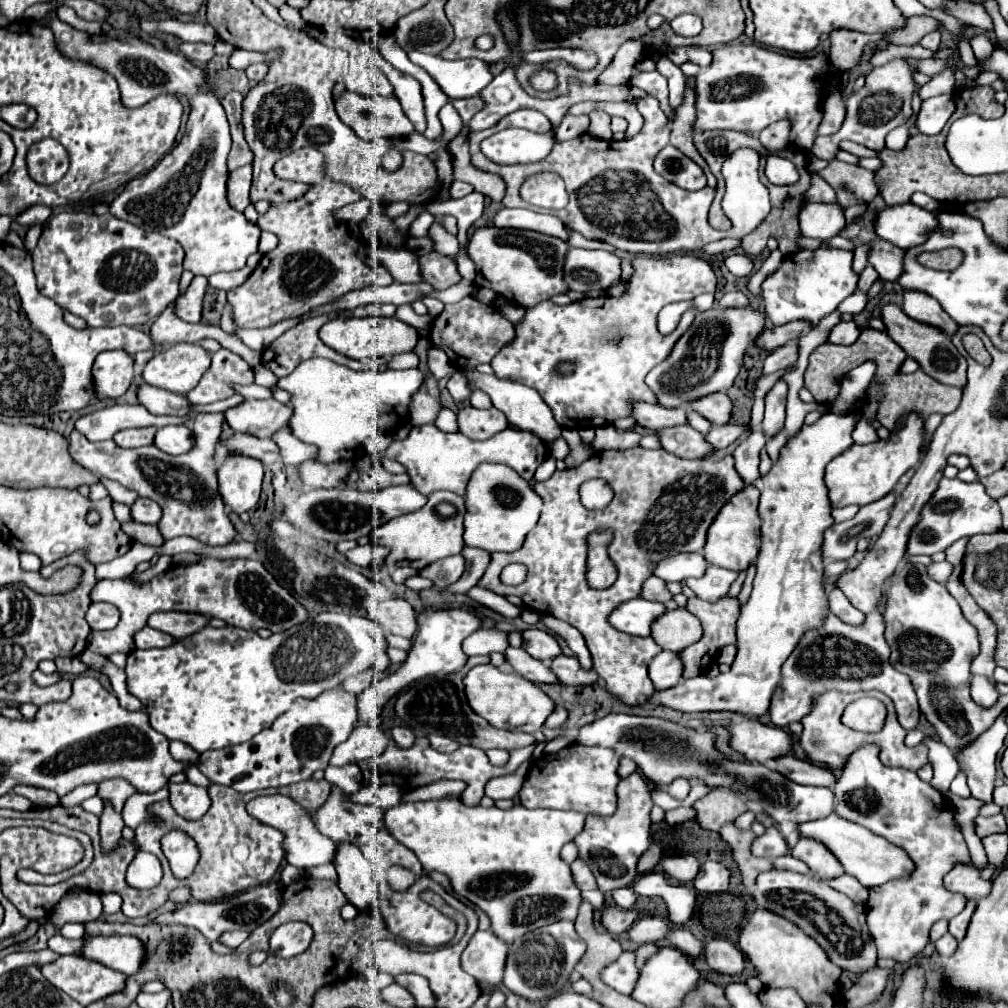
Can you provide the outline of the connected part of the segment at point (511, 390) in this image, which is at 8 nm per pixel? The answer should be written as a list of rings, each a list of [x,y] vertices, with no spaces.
[[[462,370],[466,374],[466,378],[470,382],[476,382],[476,386],[480,386],[480,390],[484,390],[490,398],[492,398],[492,404],[504,412],[506,420],[520,428],[520,430],[526,430],[526,432],[532,432],[534,436],[542,438],[544,442],[550,442],[550,440],[556,440],[560,438],[560,426],[556,424],[550,408],[544,404],[544,400],[536,394],[536,390],[524,386],[524,384],[518,384],[518,382],[512,382],[512,380],[498,380],[496,376],[486,376],[486,374],[480,374],[476,370]]]

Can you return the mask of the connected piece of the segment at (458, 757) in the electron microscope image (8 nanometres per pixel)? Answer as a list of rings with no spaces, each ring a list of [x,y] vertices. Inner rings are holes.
[[[386,736],[384,752],[380,756],[372,758],[372,760],[358,763],[358,766],[364,774],[364,782],[371,781],[371,783],[382,782],[383,784],[396,785],[408,783],[410,788],[416,788],[416,786],[430,784],[430,782],[436,782],[436,780],[462,780],[462,782],[466,782],[466,790],[460,794],[460,802],[466,804],[466,806],[478,806],[482,796],[484,796],[486,782],[496,778],[496,776],[504,776],[504,774],[514,772],[522,762],[530,760],[532,750],[534,750],[534,744],[524,748],[524,750],[512,750],[508,764],[498,768],[498,766],[492,766],[488,762],[488,756],[484,754],[484,750],[476,750],[474,746],[460,746],[458,750],[454,750],[450,754],[442,754],[442,752],[436,752],[430,746],[428,738],[424,738],[424,736],[416,738],[416,742],[410,748],[400,748],[390,736]]]

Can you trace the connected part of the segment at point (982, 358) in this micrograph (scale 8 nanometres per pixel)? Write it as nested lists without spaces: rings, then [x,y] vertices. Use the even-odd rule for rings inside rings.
[[[966,334],[966,336],[962,338],[962,342],[964,342],[966,352],[968,352],[976,362],[980,362],[980,364],[984,364],[984,366],[990,362],[990,354],[988,354],[988,350],[984,348],[984,344],[982,344],[982,340],[980,340],[978,336]]]

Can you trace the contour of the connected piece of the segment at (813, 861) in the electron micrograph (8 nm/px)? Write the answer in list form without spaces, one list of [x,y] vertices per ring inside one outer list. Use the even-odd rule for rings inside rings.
[[[802,836],[800,842],[792,848],[792,856],[806,862],[818,880],[836,878],[844,872],[838,858],[822,842],[818,842],[814,838]]]

